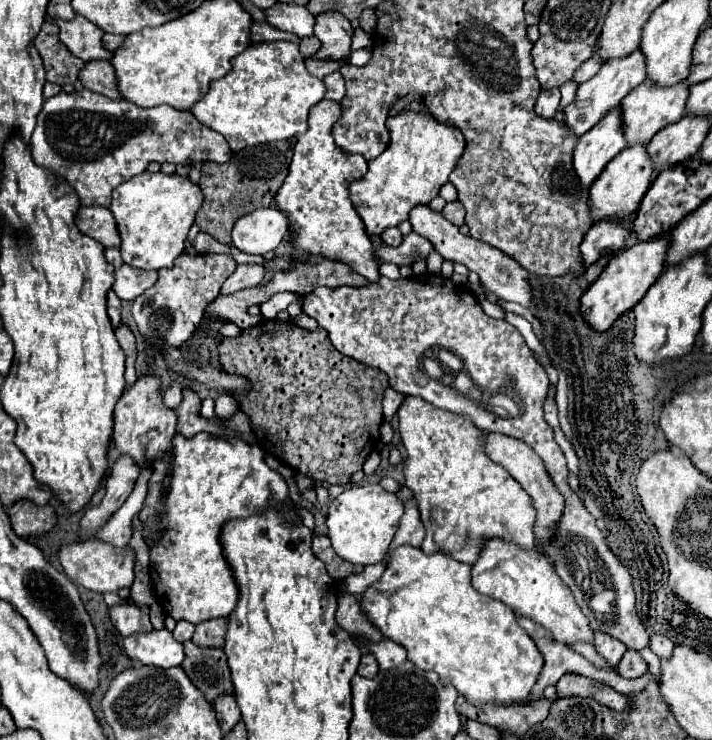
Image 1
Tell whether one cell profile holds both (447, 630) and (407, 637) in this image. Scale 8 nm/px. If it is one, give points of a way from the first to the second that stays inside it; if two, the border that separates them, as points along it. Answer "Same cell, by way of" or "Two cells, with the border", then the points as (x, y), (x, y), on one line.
Same cell, by way of (436, 626)

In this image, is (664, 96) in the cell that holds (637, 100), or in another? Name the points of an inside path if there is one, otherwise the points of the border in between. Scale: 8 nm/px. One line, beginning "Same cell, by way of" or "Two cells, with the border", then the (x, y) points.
Same cell, by way of (650, 97)

